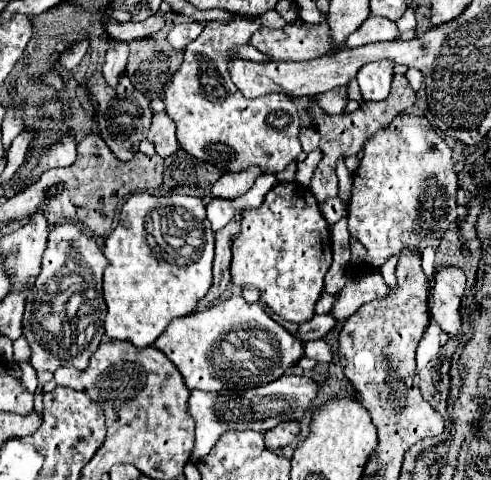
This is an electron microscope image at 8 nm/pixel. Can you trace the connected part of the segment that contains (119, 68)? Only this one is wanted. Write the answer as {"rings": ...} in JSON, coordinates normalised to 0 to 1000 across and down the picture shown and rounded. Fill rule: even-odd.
{"rings":[[[251,85],[226,90],[226,98],[218,106],[214,135],[210,135],[210,160],[222,181],[242,177],[242,160],[246,160],[246,152],[255,152],[255,140],[259,140],[259,115],[263,115],[259,90],[251,90]]]}

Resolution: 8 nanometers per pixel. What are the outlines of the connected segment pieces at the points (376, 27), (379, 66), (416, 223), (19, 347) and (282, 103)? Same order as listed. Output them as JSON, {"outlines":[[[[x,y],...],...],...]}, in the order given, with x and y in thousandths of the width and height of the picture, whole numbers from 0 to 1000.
{"outlines":[[[[752,31],[735,56],[715,69],[703,85],[703,98],[719,102],[719,98],[735,98],[735,94],[747,94],[747,90],[768,90],[768,85],[800,85],[809,77],[809,56],[804,48],[780,40],[780,35],[768,35],[768,31]]],[[[760,127],[743,131],[731,152],[727,169],[735,181],[735,198],[743,210],[776,210],[788,202],[800,165],[800,131],[796,127]]],[[[837,235],[813,240],[792,265],[764,277],[743,298],[743,323],[719,360],[719,406],[711,427],[711,485],[727,494],[743,519],[743,544],[760,556],[776,556],[788,535],[809,531],[817,519],[837,515],[862,523],[866,515],[890,515],[910,469],[935,448],[927,440],[927,402],[935,390],[931,360],[923,356],[923,331],[914,302],[890,281],[870,244]]],[[[39,702],[35,710],[26,710],[26,744],[35,752],[59,752],[63,723],[59,723],[59,715],[55,715],[51,702]]],[[[475,35],[466,48],[450,44],[426,44],[413,60],[413,69],[377,98],[377,127],[369,144],[356,152],[352,169],[344,173],[336,190],[336,227],[344,244],[360,260],[360,294],[365,302],[393,327],[413,331],[422,340],[434,340],[450,356],[470,356],[470,360],[491,360],[515,344],[523,344],[536,360],[564,365],[576,356],[585,344],[601,340],[613,310],[605,273],[613,265],[605,223],[597,219],[593,202],[576,194],[552,194],[536,198],[527,206],[503,206],[495,194],[479,181],[479,173],[466,160],[462,148],[462,123],[475,115],[475,102],[483,94],[495,94],[507,85],[507,77],[532,56],[532,40],[519,35]]]]}

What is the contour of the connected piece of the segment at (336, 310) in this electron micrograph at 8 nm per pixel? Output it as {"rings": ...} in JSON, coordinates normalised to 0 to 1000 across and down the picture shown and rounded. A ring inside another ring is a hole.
{"rings":[[[768,565],[719,577],[715,585],[707,585],[703,598],[707,602],[699,602],[686,615],[682,635],[670,648],[670,656],[690,673],[699,673],[715,652],[723,652],[723,644],[731,644],[735,631],[747,631],[747,627],[760,627],[768,619],[780,619],[784,606],[788,606],[784,585],[780,585],[776,569],[768,569]]]}

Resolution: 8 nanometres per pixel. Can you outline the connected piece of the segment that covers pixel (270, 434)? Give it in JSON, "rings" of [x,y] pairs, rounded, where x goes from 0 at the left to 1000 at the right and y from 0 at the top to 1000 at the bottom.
{"rings":[[[580,877],[580,881],[572,881],[560,894],[548,894],[540,902],[540,931],[544,935],[580,931],[605,902],[609,902],[609,881],[605,877]]]}

